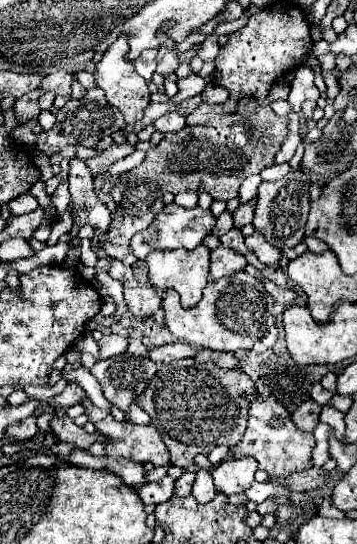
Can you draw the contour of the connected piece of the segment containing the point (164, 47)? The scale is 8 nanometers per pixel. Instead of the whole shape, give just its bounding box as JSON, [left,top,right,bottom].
[156,32,180,76]

